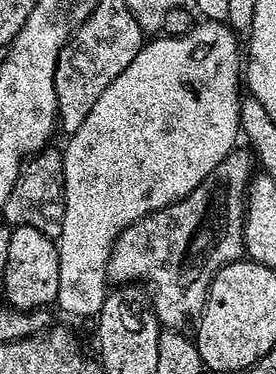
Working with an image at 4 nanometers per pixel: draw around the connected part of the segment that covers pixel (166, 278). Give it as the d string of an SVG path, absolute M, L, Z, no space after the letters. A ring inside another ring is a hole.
M236 148L232 150L189 196L181 201L169 204L131 226L126 226L117 236L111 249L107 277L115 284L148 284L151 309L159 318L160 327L183 328L186 322L198 319L203 312L203 305L209 292L209 284L213 284L213 276L222 266L240 261L244 257L243 248L243 211L247 197L247 187L253 177L257 162L250 149Z

